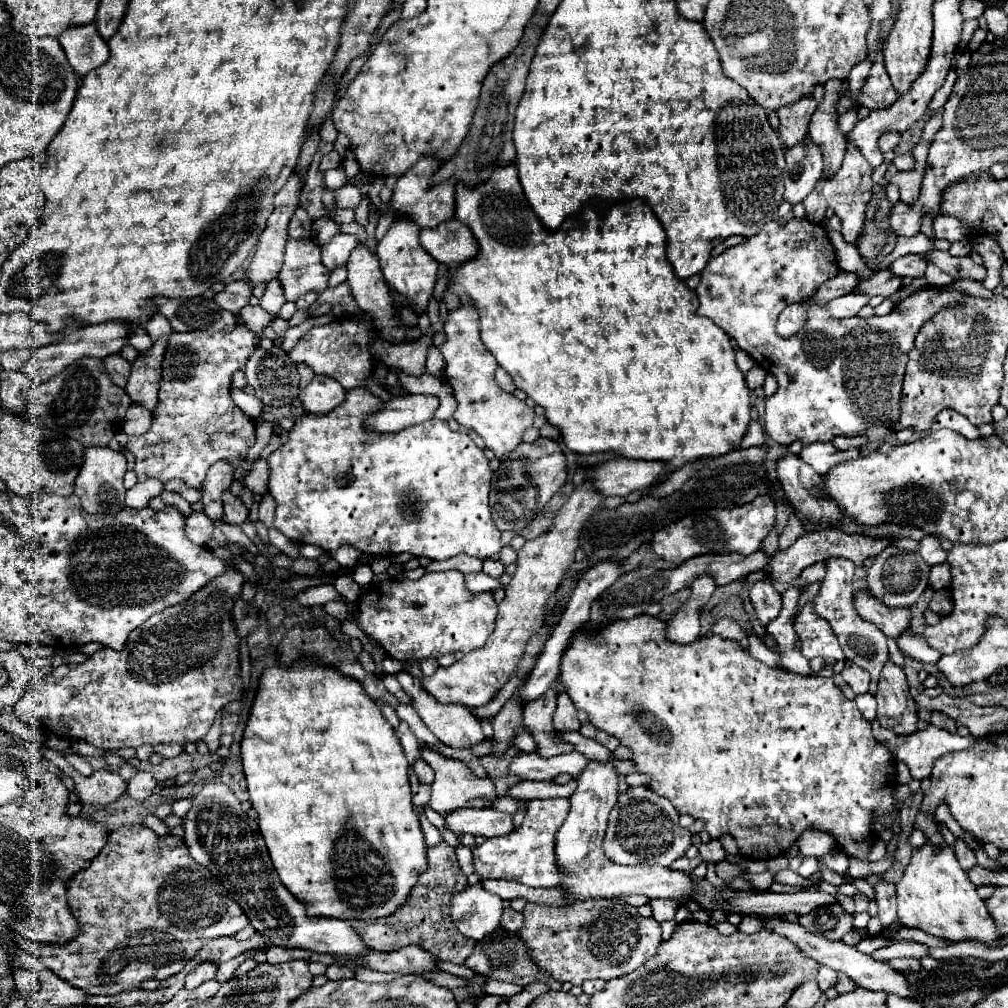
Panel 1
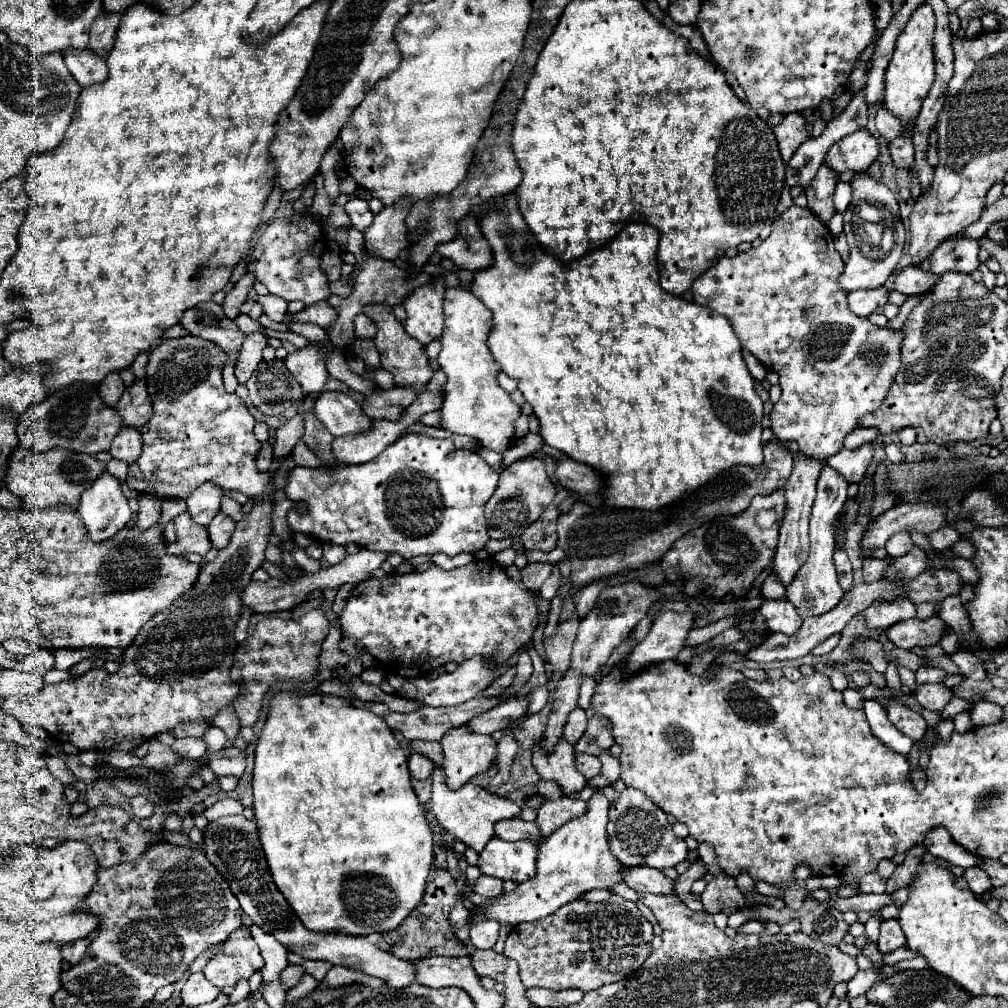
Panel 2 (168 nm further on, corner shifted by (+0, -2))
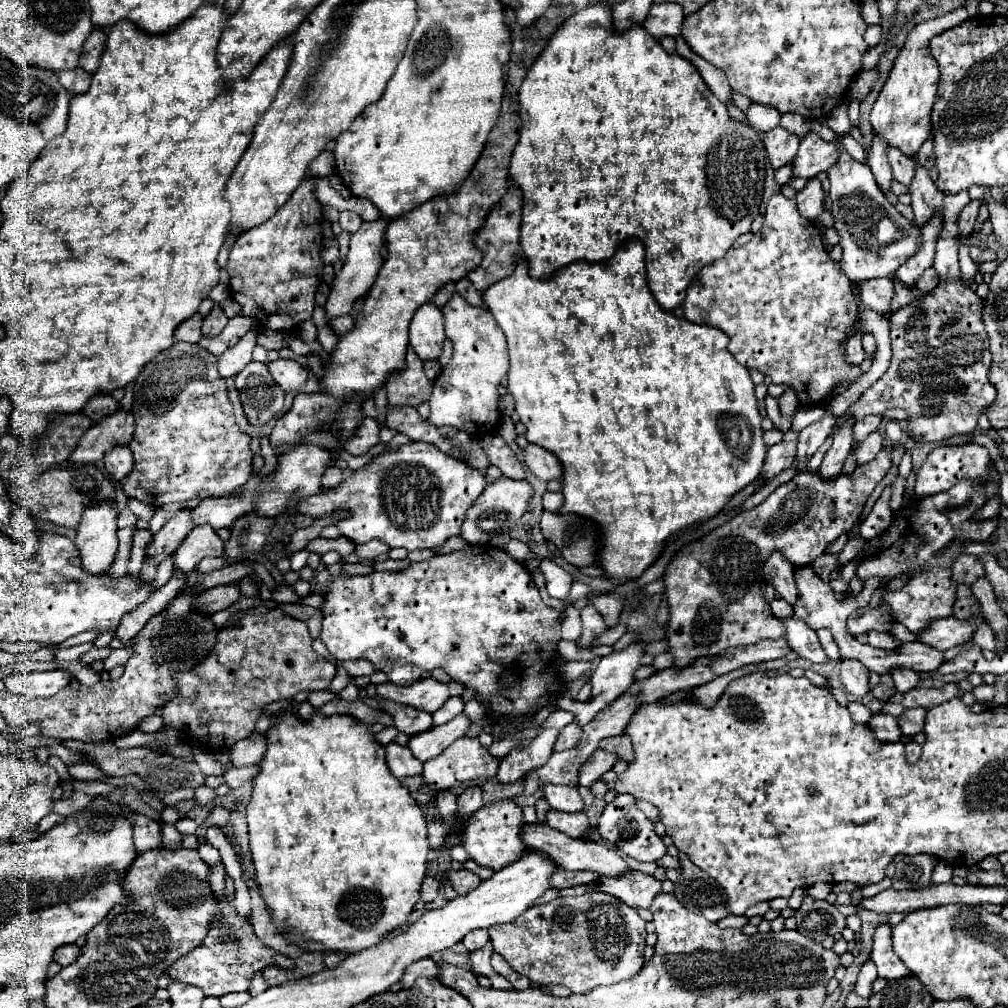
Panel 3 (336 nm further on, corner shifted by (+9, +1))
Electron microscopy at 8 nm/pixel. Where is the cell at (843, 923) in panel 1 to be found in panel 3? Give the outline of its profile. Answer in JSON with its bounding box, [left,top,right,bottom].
[795,898,845,942]

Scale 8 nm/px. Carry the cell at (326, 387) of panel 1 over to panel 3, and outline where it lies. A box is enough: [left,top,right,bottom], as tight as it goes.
[345,418,379,456]

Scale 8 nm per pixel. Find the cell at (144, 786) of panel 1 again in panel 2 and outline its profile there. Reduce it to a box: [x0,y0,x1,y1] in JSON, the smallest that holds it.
[130,795,154,819]

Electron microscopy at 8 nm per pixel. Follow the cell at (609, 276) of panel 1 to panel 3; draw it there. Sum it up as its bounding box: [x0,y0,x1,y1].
[483,238,767,584]

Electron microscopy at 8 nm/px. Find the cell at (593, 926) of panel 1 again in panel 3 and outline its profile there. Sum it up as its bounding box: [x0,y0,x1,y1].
[489,892,645,994]

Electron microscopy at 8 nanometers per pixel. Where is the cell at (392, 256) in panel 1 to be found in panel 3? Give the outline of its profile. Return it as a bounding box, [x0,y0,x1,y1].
[409,302,445,360]

